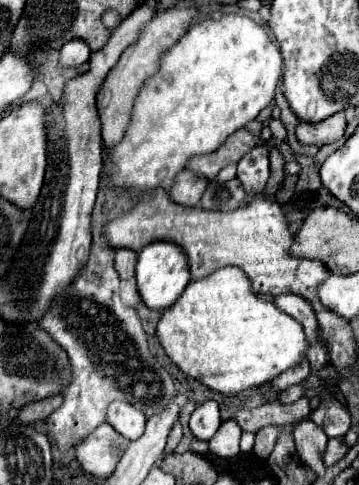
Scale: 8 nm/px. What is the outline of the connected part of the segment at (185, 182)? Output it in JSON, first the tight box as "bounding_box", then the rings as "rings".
{"bounding_box":[168,171,208,207],"rings":[[[180,171],[176,175],[174,185],[168,189],[168,195],[174,203],[186,205],[186,207],[196,207],[200,203],[202,193],[206,191],[208,181],[204,177],[196,177],[192,171]]]}

